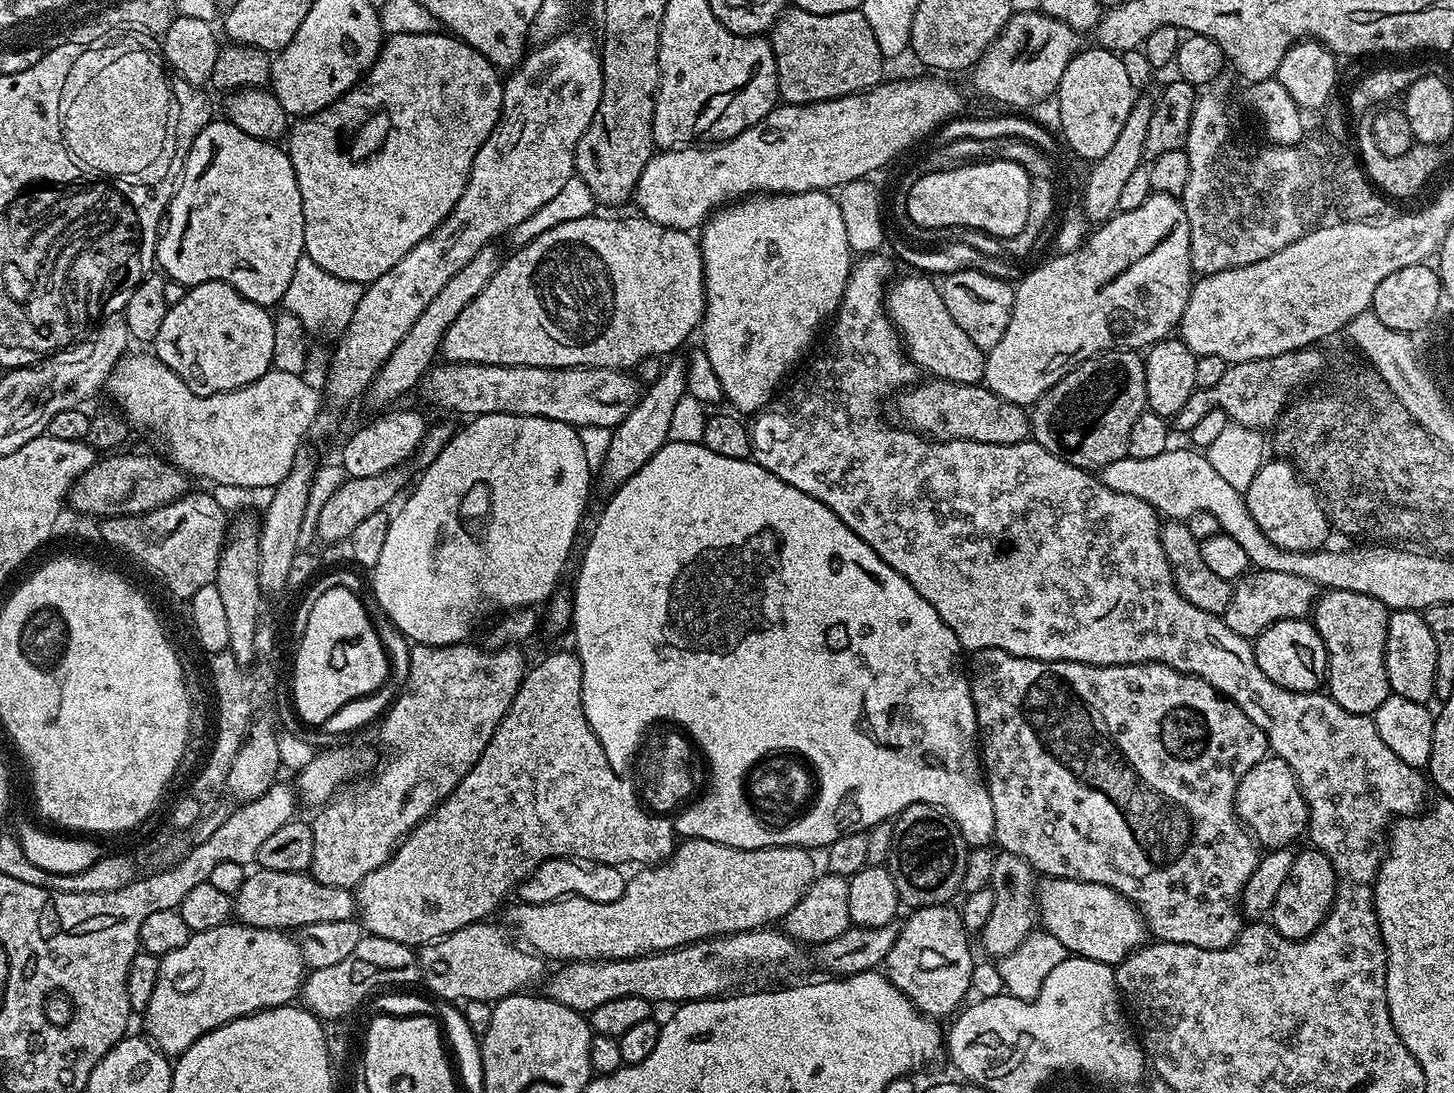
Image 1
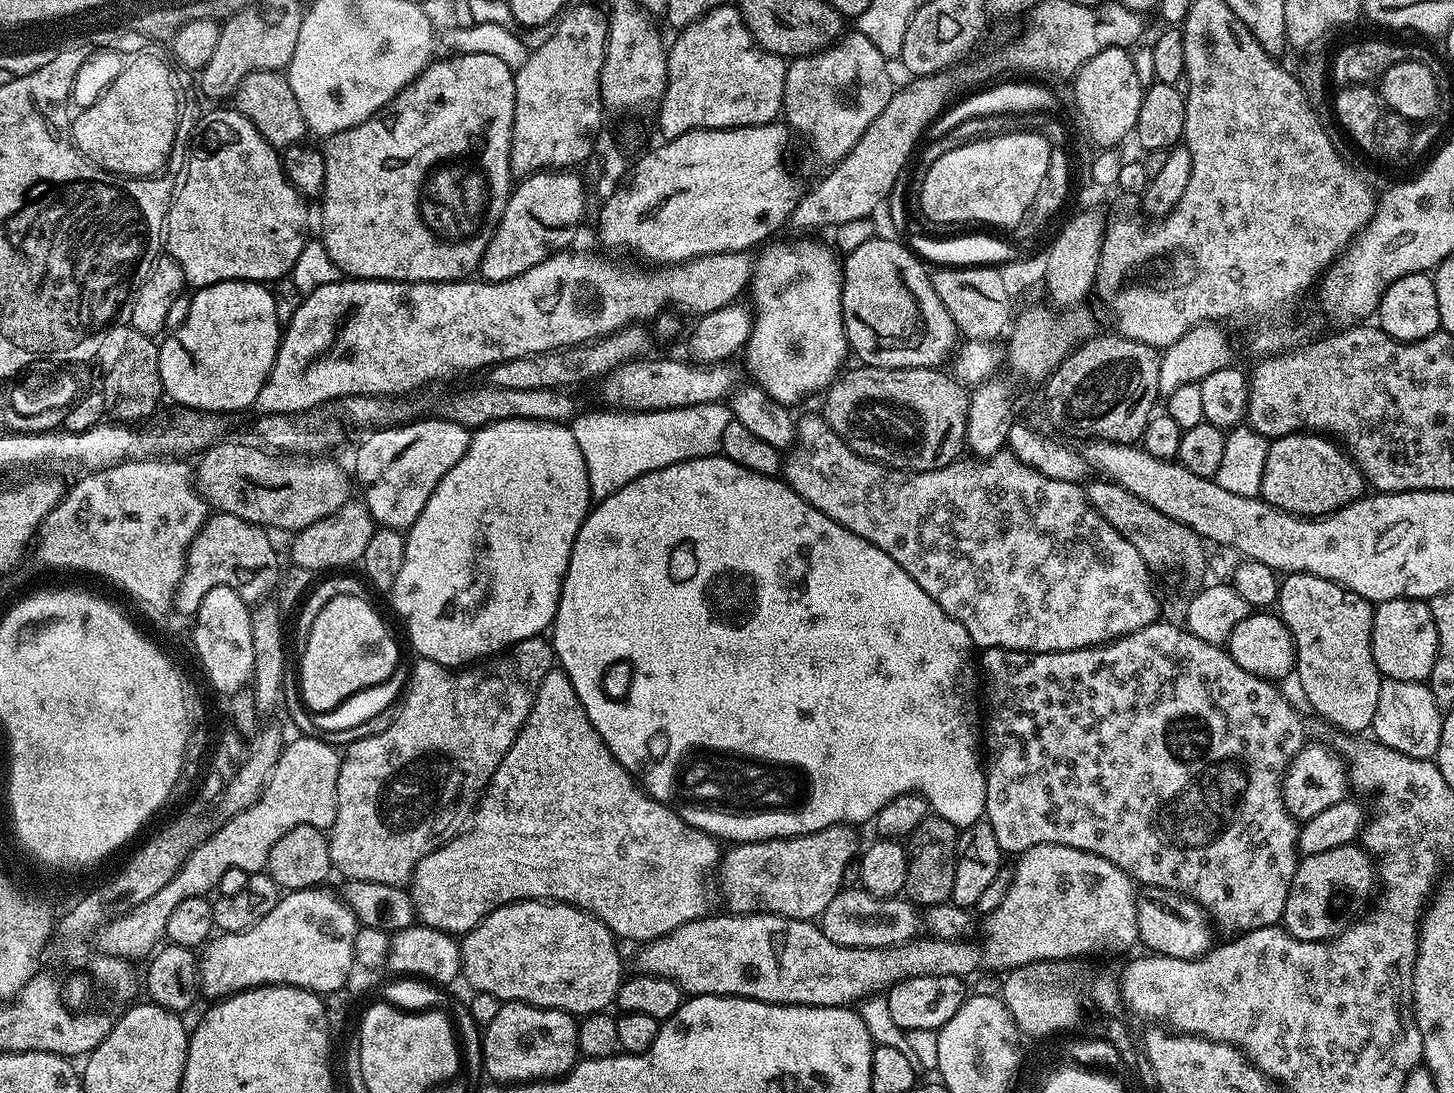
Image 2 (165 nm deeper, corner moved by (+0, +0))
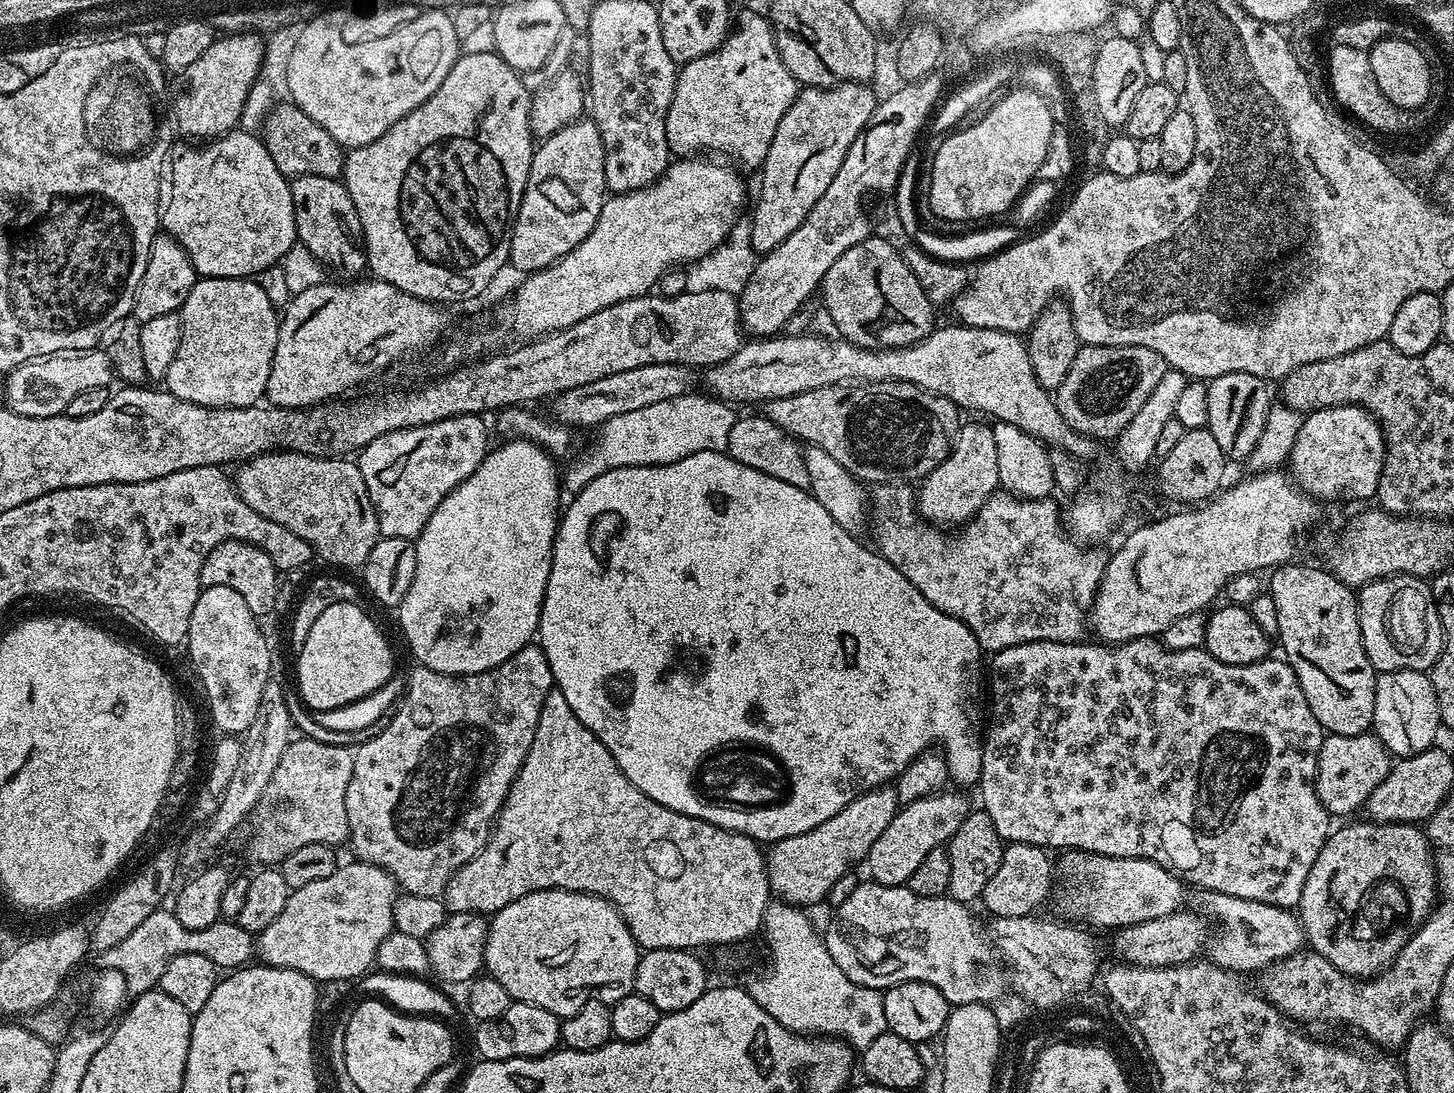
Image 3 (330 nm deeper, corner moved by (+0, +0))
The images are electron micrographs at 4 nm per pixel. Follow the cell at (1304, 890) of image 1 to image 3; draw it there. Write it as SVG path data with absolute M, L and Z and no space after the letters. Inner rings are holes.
M1363 822L1364 824L1348 824L1331 833L1328 841L1318 850L1318 858L1314 858L1314 866L1310 866L1310 874L1306 874L1306 886L1302 886L1302 898L1298 905L1300 925L1304 927L1304 939L1307 947L1318 953L1326 962L1330 962L1338 970L1342 970L1347 976L1357 978L1375 978L1391 964L1397 954L1410 942L1410 938L1419 930L1421 924L1428 919L1437 899L1436 866L1434 863L1434 849L1428 842L1423 827L1416 824L1378 824L1375 822Z

